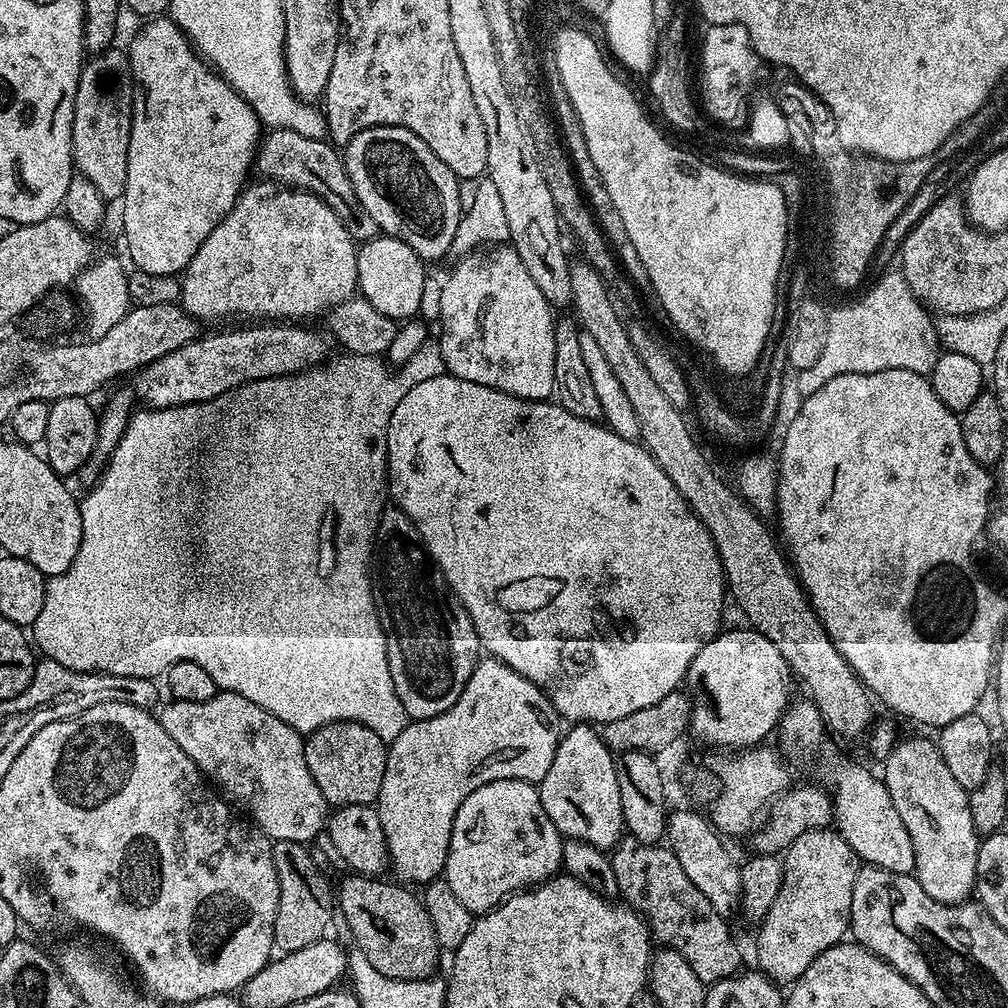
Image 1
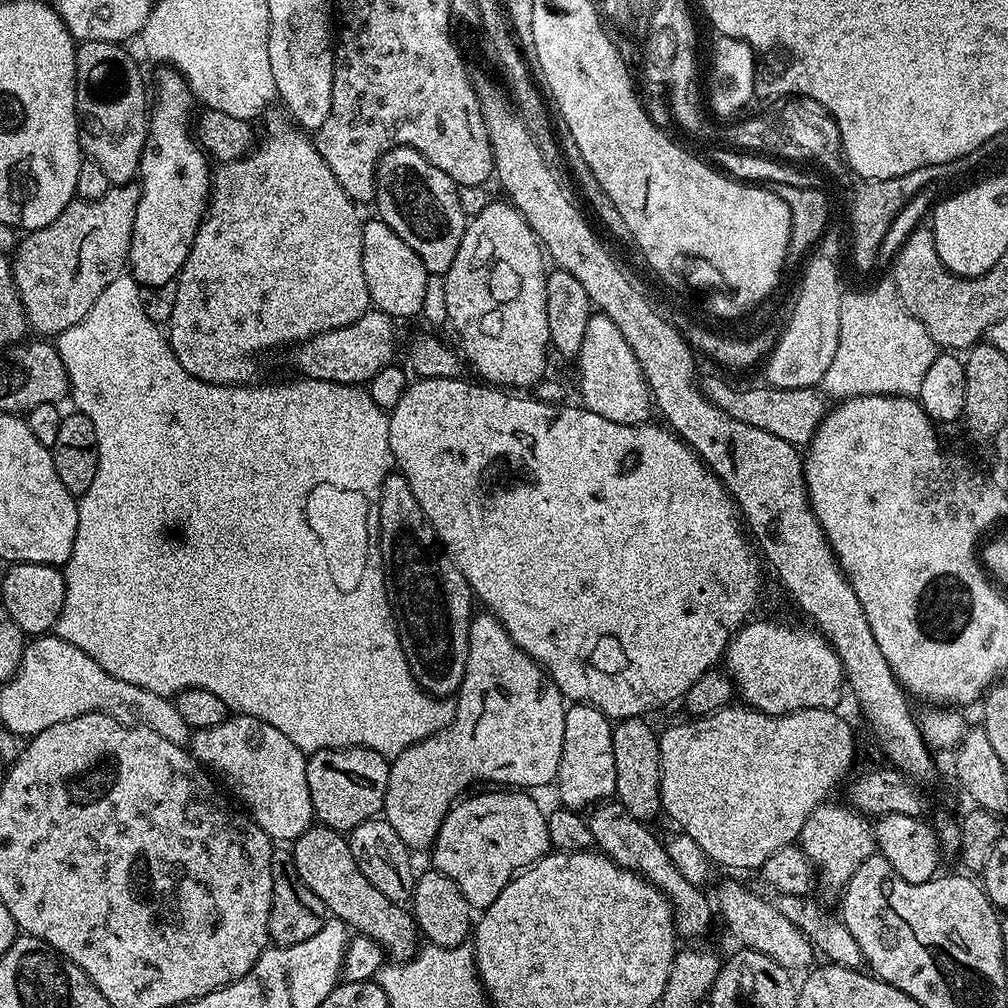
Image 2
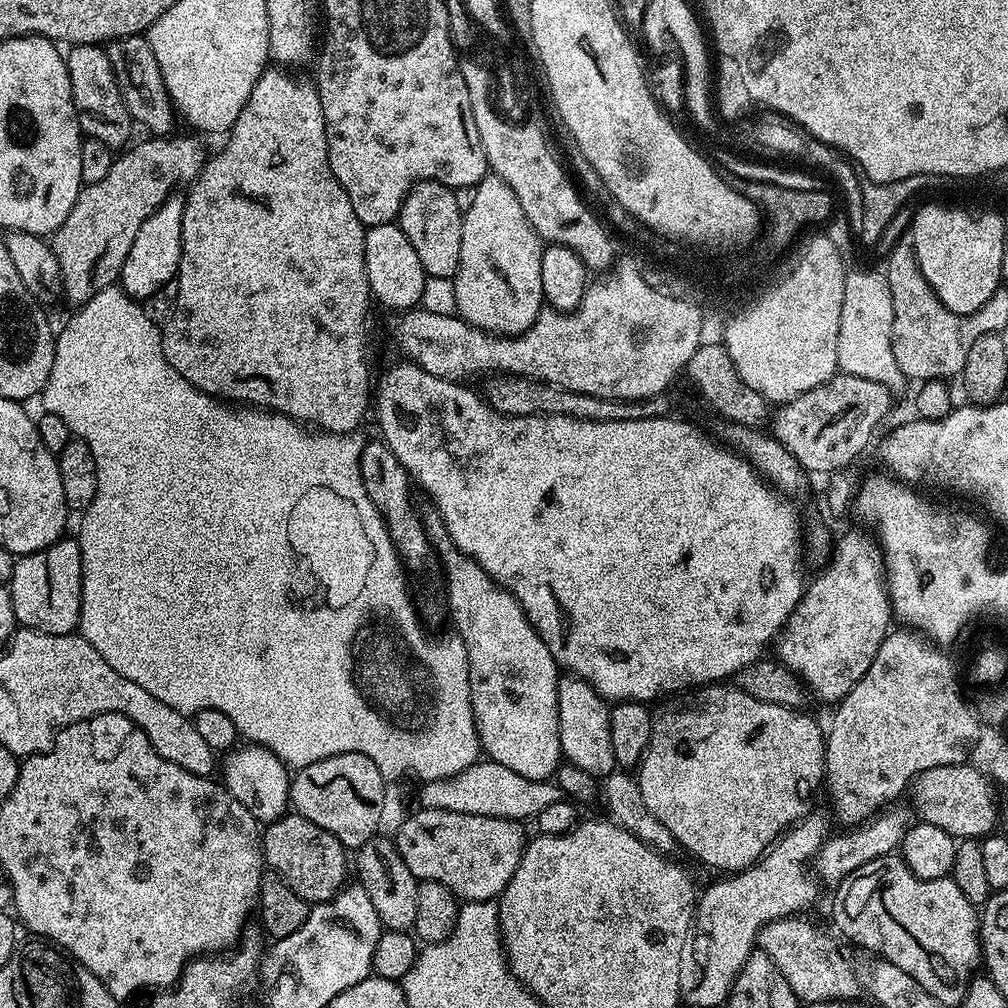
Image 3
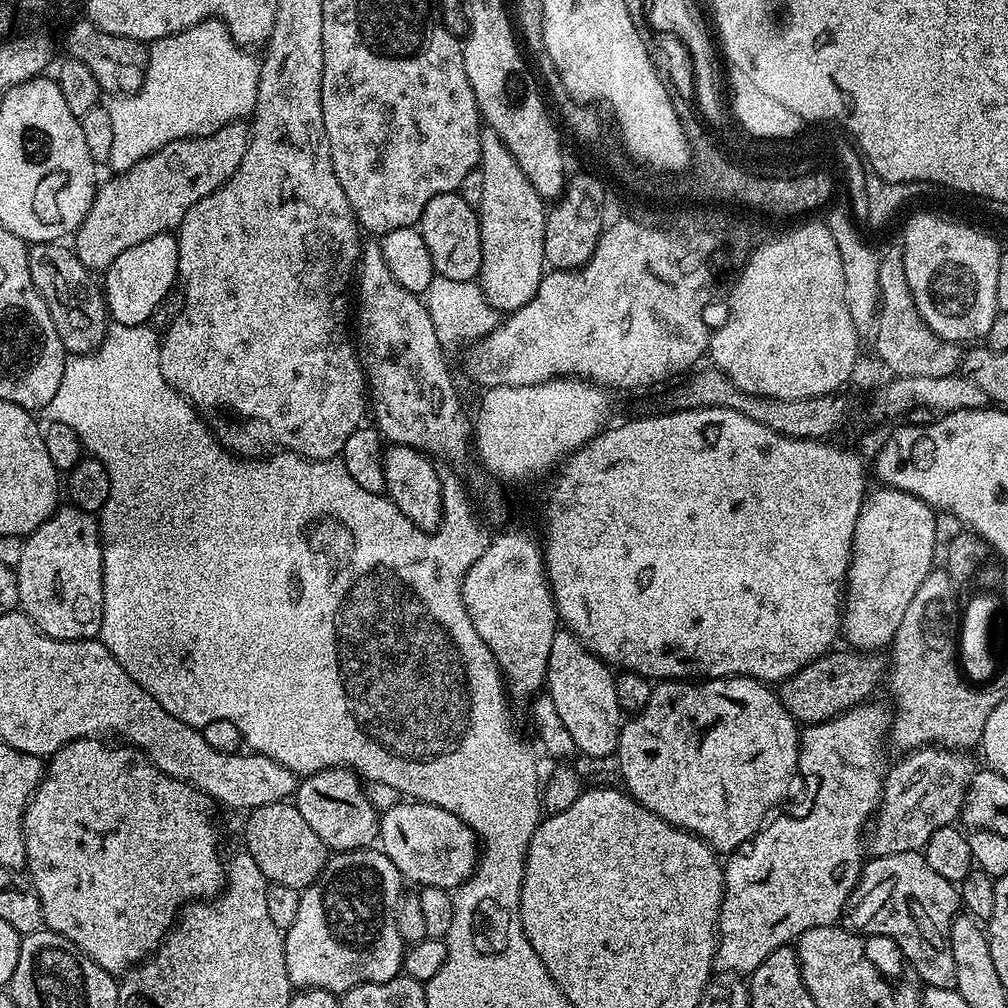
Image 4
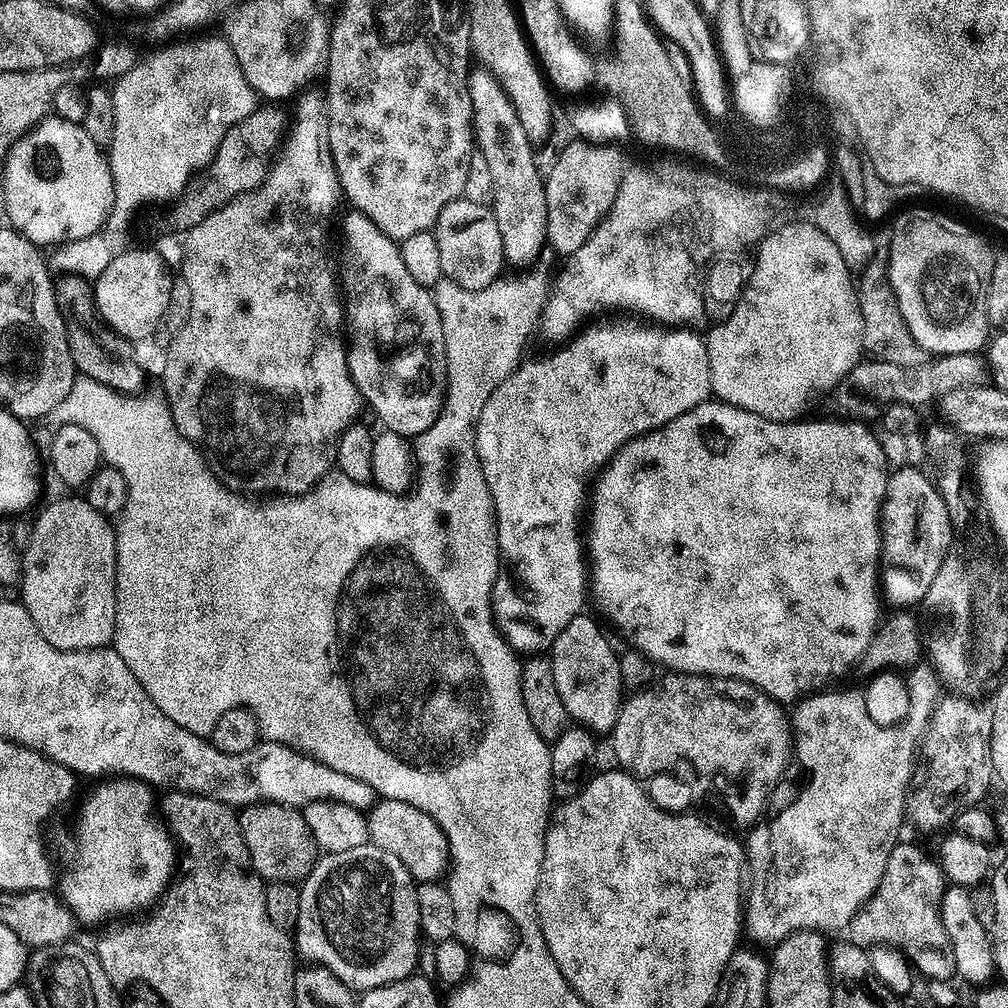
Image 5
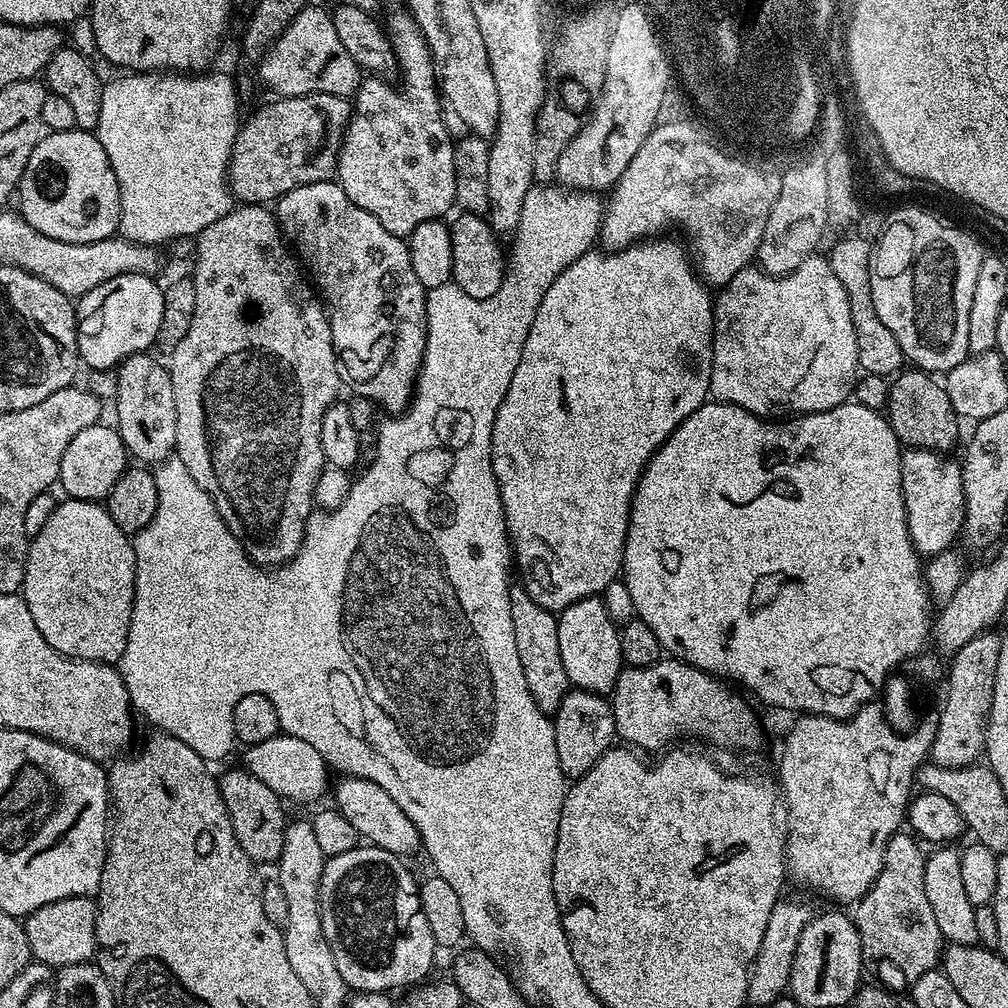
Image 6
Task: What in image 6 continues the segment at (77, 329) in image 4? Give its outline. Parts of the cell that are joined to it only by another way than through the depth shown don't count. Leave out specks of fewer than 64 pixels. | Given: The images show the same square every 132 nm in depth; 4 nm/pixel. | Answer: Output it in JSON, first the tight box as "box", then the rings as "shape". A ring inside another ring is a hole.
{"box":[114,352,176,465],"shape":[[[139,352],[133,356],[127,356],[126,359],[124,359],[124,361],[115,369],[114,375],[116,375],[116,421],[114,421],[114,427],[116,431],[120,433],[120,437],[124,443],[124,448],[128,452],[129,457],[131,457],[133,461],[139,462],[141,465],[159,465],[173,455],[176,446],[176,407],[174,406],[174,386],[172,385],[172,379],[170,378],[167,367],[165,367],[163,363],[159,364],[159,362],[152,357],[152,354]]]}

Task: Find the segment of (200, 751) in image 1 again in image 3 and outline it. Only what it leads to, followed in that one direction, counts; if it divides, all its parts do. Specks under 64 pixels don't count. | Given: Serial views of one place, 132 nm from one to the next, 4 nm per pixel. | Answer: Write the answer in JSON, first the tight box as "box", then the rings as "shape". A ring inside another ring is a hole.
{"box":[222,747,292,826],"shape":[[[237,747],[223,757],[222,783],[231,796],[238,798],[238,802],[242,802],[242,806],[246,806],[250,814],[254,814],[254,818],[260,821],[261,825],[267,826],[289,811],[292,794],[290,769],[269,748],[244,747],[248,748]]]}

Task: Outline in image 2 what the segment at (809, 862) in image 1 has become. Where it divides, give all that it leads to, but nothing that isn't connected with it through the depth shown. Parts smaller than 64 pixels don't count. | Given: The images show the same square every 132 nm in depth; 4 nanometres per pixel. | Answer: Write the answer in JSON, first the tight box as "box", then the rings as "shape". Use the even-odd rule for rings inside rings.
{"box":[798,803,878,890],"shape":[[[832,803],[819,804],[810,814],[810,818],[806,818],[800,831],[798,847],[818,873],[819,883],[821,880],[828,888],[842,890],[848,880],[854,878],[858,866],[862,866],[866,858],[877,855],[878,849],[873,821],[847,803]]]}

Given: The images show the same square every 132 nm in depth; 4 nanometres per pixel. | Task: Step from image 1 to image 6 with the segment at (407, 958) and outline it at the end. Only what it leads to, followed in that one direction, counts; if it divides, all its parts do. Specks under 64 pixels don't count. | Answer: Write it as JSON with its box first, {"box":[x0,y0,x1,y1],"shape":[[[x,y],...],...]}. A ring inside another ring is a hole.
{"box":[218,766,286,866],"shape":[[[237,766],[232,768],[218,780],[222,802],[226,802],[226,810],[230,814],[230,822],[234,826],[234,834],[246,850],[246,854],[257,865],[263,866],[279,861],[284,845],[284,829],[286,815],[284,816],[285,801],[266,782],[250,775],[247,768]]]}

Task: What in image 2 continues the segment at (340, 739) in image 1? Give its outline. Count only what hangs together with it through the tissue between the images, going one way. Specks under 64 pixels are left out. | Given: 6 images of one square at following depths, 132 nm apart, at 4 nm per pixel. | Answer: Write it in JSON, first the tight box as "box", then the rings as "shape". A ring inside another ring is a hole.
{"box":[306,748,389,834],"shape":[[[323,748],[307,757],[306,786],[310,786],[312,815],[323,827],[348,834],[352,828],[384,811],[389,761],[369,748]]]}

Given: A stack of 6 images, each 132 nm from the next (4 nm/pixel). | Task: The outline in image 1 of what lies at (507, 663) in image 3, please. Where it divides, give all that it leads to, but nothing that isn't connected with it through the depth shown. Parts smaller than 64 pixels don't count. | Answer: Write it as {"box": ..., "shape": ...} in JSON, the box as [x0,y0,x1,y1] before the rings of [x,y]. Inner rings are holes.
{"box":[374,659,561,886],"shape":[[[481,659],[466,690],[462,690],[462,698],[458,698],[450,710],[429,720],[412,720],[406,730],[388,744],[386,774],[382,774],[382,790],[374,807],[381,818],[390,868],[396,871],[395,879],[412,886],[423,886],[437,879],[448,857],[458,806],[462,806],[478,786],[486,786],[486,782],[540,781],[554,762],[561,735],[560,716],[542,689],[500,660]]]}

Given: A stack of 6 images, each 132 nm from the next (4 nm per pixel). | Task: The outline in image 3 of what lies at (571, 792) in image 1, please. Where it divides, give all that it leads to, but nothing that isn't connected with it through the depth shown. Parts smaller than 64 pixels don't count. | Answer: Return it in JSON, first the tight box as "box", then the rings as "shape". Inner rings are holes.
{"box":[558,679,617,778],"shape":[[[561,679],[558,690],[558,718],[560,719],[560,750],[567,763],[586,770],[597,778],[611,775],[617,767],[614,746],[610,742],[610,704],[585,680]]]}

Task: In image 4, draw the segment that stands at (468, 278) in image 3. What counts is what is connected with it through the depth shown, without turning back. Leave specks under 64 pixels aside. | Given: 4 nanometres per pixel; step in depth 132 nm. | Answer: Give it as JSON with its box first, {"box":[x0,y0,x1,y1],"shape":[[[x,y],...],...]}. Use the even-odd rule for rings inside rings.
{"box":[478,130,546,314],"shape":[[[491,130],[480,133],[480,162],[478,169],[482,172],[482,202],[478,209],[480,217],[480,275],[478,283],[484,291],[486,302],[494,306],[497,313],[511,314],[526,306],[534,298],[540,280],[545,274],[544,263],[544,222],[546,219],[546,202],[530,186],[522,168],[506,150],[506,146],[498,138],[498,134]]]}

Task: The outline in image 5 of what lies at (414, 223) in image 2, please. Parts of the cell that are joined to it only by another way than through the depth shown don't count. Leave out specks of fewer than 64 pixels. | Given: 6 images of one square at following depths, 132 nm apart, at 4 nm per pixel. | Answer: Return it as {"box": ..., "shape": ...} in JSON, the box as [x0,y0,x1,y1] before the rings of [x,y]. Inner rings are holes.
{"box":[434,198,505,290],"shape":[[[463,198],[450,202],[438,214],[434,231],[438,254],[442,254],[443,279],[458,282],[462,290],[482,290],[505,271],[502,230],[498,230],[498,218],[489,205]]]}

